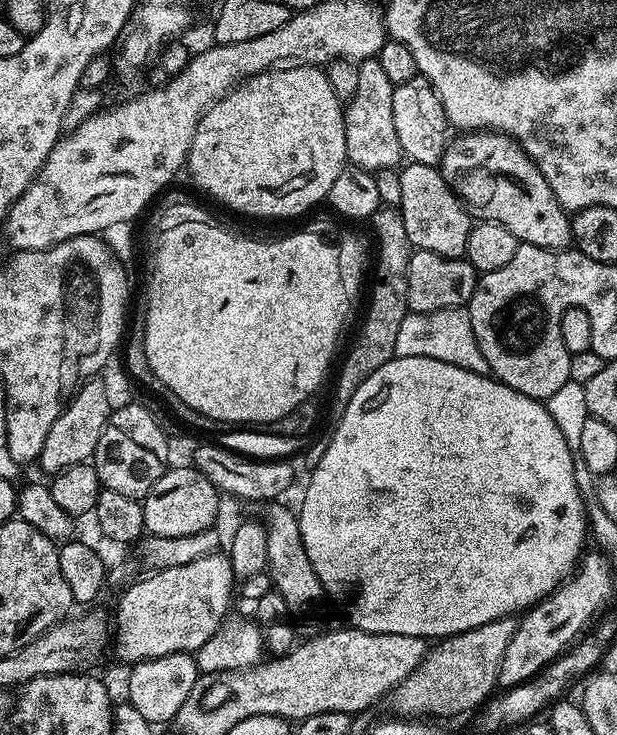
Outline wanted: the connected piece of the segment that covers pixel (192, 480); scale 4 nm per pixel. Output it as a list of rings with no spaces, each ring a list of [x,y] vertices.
[[[194,466],[169,467],[162,474],[162,478],[158,478],[158,482],[154,482],[154,486],[142,498],[145,516],[144,531],[162,538],[182,538],[186,534],[198,534],[198,530],[206,530],[217,523],[215,520],[220,512],[220,500],[222,501],[221,493],[217,492],[210,478],[203,476]]]

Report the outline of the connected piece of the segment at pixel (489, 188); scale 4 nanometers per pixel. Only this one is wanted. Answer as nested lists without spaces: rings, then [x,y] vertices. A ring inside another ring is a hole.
[[[468,130],[457,138],[449,139],[444,157],[438,165],[442,178],[452,188],[453,194],[464,203],[464,207],[477,221],[489,220],[506,226],[510,234],[521,244],[542,246],[553,250],[564,250],[572,244],[572,221],[569,213],[554,198],[550,182],[542,178],[538,166],[522,150],[522,146],[505,132],[491,130]]]

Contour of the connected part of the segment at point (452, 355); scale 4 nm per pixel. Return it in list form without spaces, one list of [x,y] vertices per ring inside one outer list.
[[[467,307],[447,308],[433,312],[409,311],[398,329],[394,350],[396,355],[402,358],[434,358],[438,362],[450,362],[450,366],[462,366],[462,370],[470,370],[474,374],[489,375],[486,358],[482,358],[482,350],[478,350],[478,338],[474,338],[474,326],[470,326]]]

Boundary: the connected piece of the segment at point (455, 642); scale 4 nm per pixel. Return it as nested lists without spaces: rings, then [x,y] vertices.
[[[503,616],[494,622],[486,622],[482,626],[466,630],[457,636],[437,639],[429,647],[423,662],[416,667],[414,674],[407,676],[401,684],[392,689],[390,699],[392,699],[392,708],[396,711],[393,713],[400,718],[440,718],[436,716],[456,716],[459,712],[468,714],[479,708],[489,696],[497,691],[502,654],[506,652],[510,638],[514,638],[517,623],[516,616]]]

